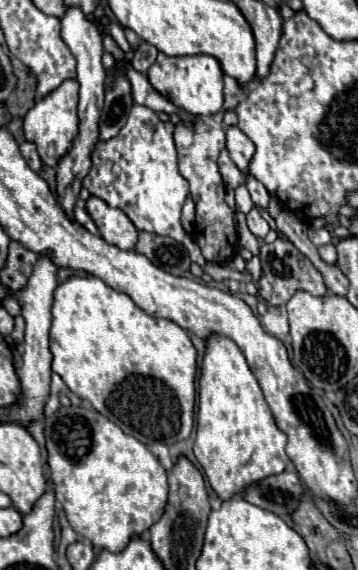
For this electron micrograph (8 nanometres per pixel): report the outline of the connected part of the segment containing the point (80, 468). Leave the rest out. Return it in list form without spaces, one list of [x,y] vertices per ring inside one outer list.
[[[59,407],[57,413],[45,419],[45,439],[49,451],[51,481],[55,495],[63,503],[67,521],[95,547],[119,553],[127,547],[133,535],[141,537],[155,521],[161,519],[167,505],[167,471],[157,457],[135,437],[125,435],[115,423],[91,407]]]

